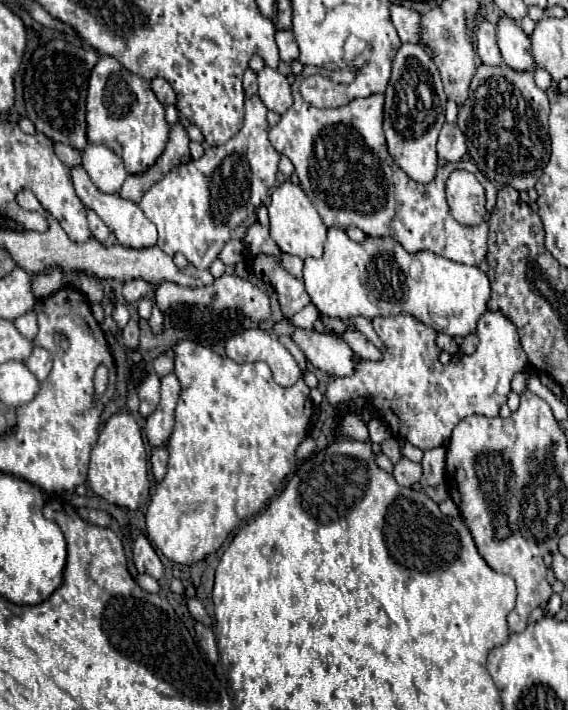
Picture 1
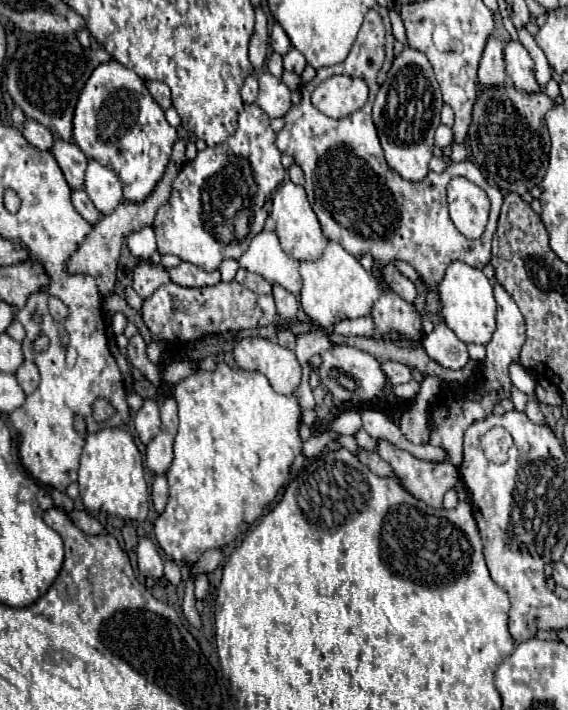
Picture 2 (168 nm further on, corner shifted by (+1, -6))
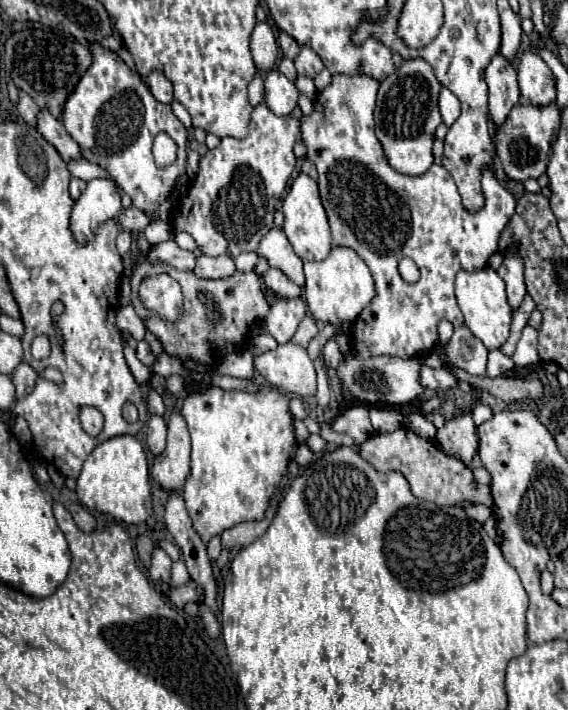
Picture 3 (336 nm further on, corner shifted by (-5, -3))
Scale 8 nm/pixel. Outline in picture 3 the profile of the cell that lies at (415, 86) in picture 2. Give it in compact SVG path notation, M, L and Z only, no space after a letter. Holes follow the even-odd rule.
M406 59L402 61L400 69L386 77L378 89L378 101L374 109L376 121L376 137L384 147L384 155L388 163L410 177L424 175L432 161L432 143L436 127L442 123L440 109L438 109L438 95L442 83L436 79L430 63L424 59Z

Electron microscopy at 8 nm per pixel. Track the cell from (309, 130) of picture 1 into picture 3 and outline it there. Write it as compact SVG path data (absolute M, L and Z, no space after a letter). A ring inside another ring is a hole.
M358 73L358 75L332 75L332 83L316 95L314 111L312 111L310 115L304 115L304 117L300 119L300 133L302 133L302 143L304 143L306 149L308 149L308 155L306 155L306 157L308 157L308 159L316 165L316 169L318 169L318 189L320 189L320 199L322 199L324 211L326 211L326 215L328 215L328 223L330 223L330 231L332 231L332 243L334 243L334 245L352 247L352 249L364 259L364 263L368 265L368 269L370 269L370 273L372 273L372 277L374 277L374 283L376 283L376 297L370 301L370 305L358 315L358 319L356 319L356 321L352 323L352 327L350 327L350 335L352 335L352 343L354 343L354 353L356 353L356 355L422 357L422 355L430 353L430 351L436 347L436 343L438 343L438 331L436 331L436 327L438 327L438 323L440 323L442 319L450 321L454 327L464 325L464 317L462 317L462 313L460 313L460 309L458 309L458 305L456 305L456 297L454 297L454 277L456 277L456 273L458 273L460 269L478 271L478 269L482 269L482 267L488 265L488 257L490 257L492 253L498 251L498 235L502 233L502 229L504 229L504 225L510 221L510 217L514 215L514 205L516 205L516 201L514 201L512 193L508 193L508 191L496 181L494 173L492 173L488 167L482 169L482 187L486 187L486 205L484 205L482 211L478 211L478 213L468 213L468 211L462 207L462 199L460 199L460 195L458 195L456 183L454 183L452 175L450 175L442 165L432 165L432 167L430 167L424 175L420 175L420 177L402 175L402 173L398 173L396 169L392 169L390 163L388 163L388 159L386 159L386 155L384 155L384 149L382 149L382 145L380 145L376 133L374 133L374 117L372 117L372 111L374 111L378 87L380 87L380 83L378 83L374 77L366 75L366 73ZM402 257L412 257L412 261L418 265L418 269L420 269L420 281L418 281L418 283L408 285L408 283L402 281L402 277L400 277L400 273L398 273L398 269L396 269L396 267L398 267L398 261L400 261Z

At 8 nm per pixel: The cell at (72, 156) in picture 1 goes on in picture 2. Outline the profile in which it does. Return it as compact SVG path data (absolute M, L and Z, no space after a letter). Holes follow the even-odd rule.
M32 118L26 120L26 124L24 124L24 128L22 128L22 134L24 134L24 138L26 138L30 144L34 144L34 146L40 148L40 150L50 150L50 148L52 148L54 138L52 138L50 130L48 130L46 126L42 126L40 122L32 120Z

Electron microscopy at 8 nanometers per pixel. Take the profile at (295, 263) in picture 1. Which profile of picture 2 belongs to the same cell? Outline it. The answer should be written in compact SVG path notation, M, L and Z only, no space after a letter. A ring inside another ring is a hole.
M260 232L238 262L242 268L260 274L270 284L284 286L292 294L298 294L302 288L298 274L300 262L280 248L274 232Z

